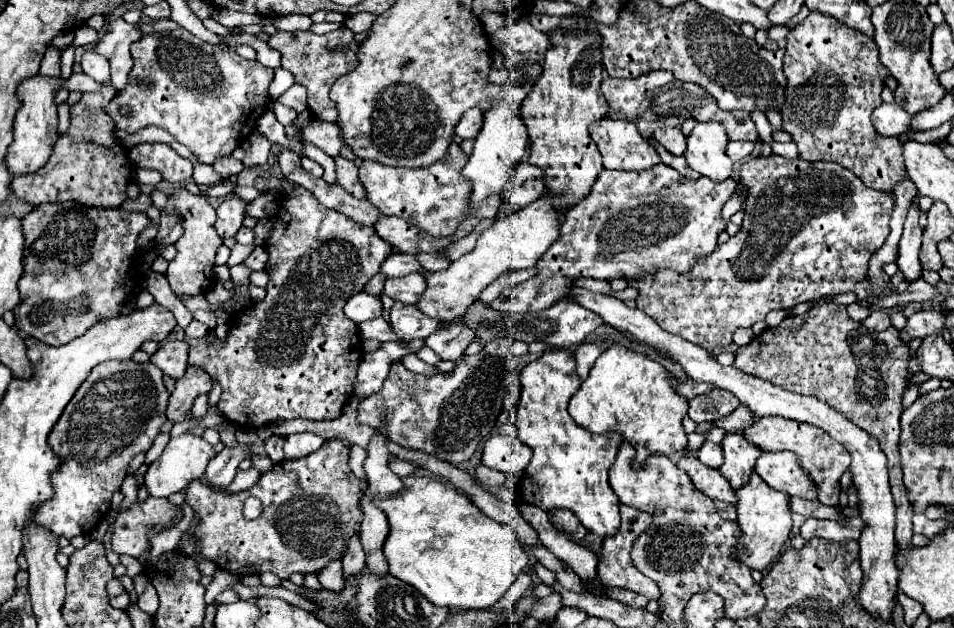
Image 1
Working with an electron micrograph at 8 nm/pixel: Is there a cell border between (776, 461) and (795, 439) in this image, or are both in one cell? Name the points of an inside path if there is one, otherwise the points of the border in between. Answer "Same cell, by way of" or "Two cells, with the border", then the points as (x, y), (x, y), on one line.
Two cells, with the border (761, 452), (793, 452), (793, 455), (797, 457), (797, 463), (800, 464), (801, 471), (804, 471), (807, 475), (809, 475), (809, 479), (813, 480)

